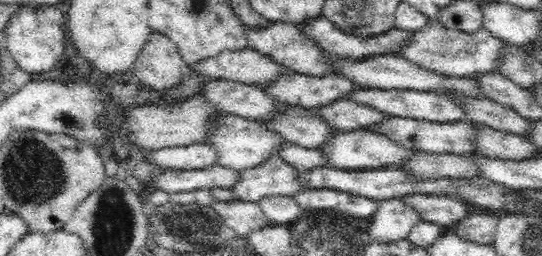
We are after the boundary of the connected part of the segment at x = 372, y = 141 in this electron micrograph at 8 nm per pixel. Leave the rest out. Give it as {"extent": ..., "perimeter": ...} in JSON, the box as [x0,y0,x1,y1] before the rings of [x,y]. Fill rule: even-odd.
{"extent":[318,130,416,171],"perimeter":[[[352,130],[348,132],[338,132],[332,142],[324,144],[322,148],[318,148],[324,155],[330,159],[330,165],[344,169],[347,171],[364,171],[364,170],[378,170],[396,168],[408,164],[410,158],[414,158],[416,151],[408,149],[400,145],[400,143],[390,139],[388,135],[382,133],[371,133],[364,130]]]}

